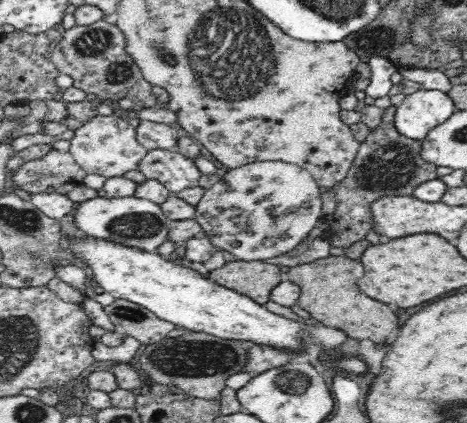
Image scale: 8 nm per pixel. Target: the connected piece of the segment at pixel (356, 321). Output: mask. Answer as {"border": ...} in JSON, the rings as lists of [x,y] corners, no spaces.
{"border":[[[329,255],[311,263],[292,266],[284,273],[284,279],[292,281],[301,289],[296,304],[306,310],[310,317],[326,326],[342,330],[349,338],[357,341],[370,339],[376,344],[384,344],[400,324],[396,314],[386,304],[376,302],[358,290],[356,282],[362,276],[362,264],[345,255]]]}

